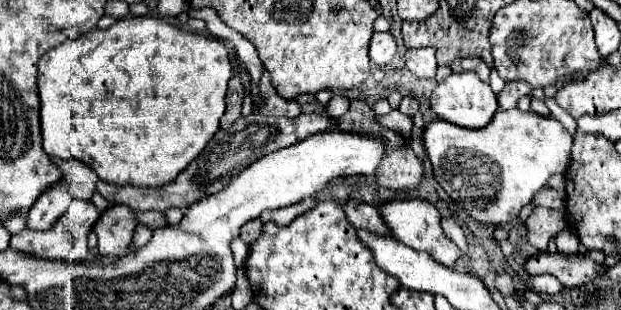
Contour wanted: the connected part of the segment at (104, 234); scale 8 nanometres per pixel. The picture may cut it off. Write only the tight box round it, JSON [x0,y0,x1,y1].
[93,205,139,257]

